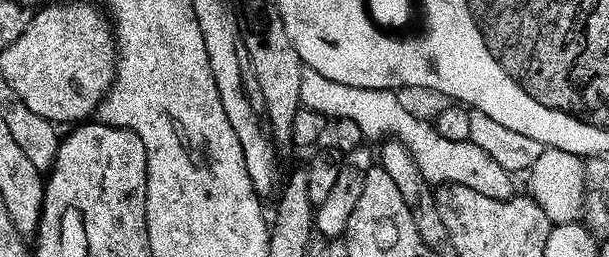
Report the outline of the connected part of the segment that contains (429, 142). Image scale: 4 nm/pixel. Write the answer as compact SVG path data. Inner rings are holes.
M304 67L301 73L300 104L304 108L330 117L332 120L341 118L352 119L361 129L364 140L386 140L388 137L399 139L408 147L409 153L417 163L417 168L432 185L441 183L456 183L465 185L484 197L497 197L510 199L513 194L511 188L512 172L501 169L485 149L473 145L469 141L449 141L441 137L437 129L426 119L413 117L402 106L394 90L382 91L381 89L361 89L341 85L337 81L329 81L329 77L321 77L317 69Z

